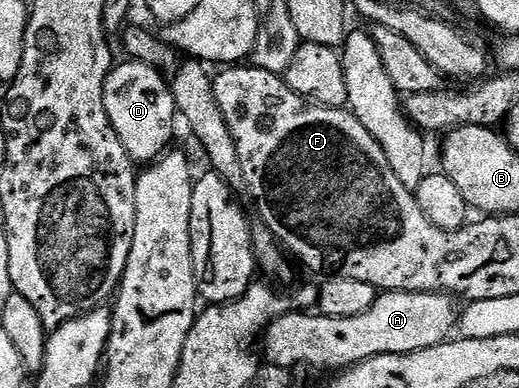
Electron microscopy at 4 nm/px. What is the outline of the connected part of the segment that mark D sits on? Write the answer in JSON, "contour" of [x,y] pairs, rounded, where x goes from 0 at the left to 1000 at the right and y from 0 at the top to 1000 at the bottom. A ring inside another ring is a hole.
{"contour":[[[241,155],[220,168],[200,216],[200,271],[216,330],[258,420],[301,415],[326,379],[337,345],[341,286],[326,214],[304,178],[264,157]]]}

